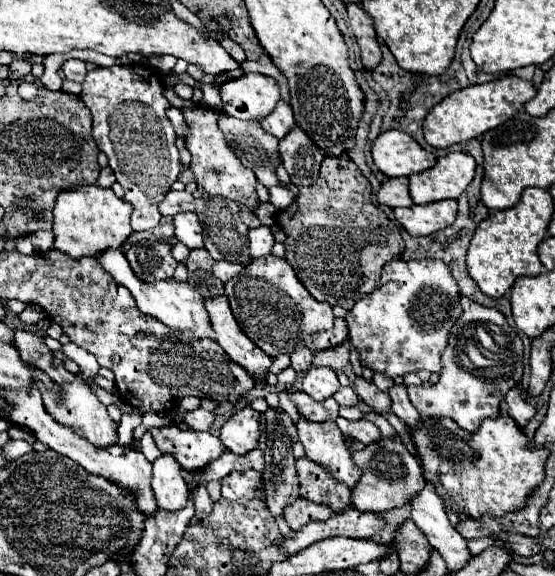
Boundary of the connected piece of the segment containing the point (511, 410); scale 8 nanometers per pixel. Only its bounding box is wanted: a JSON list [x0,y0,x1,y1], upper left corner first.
[502,388,536,428]

